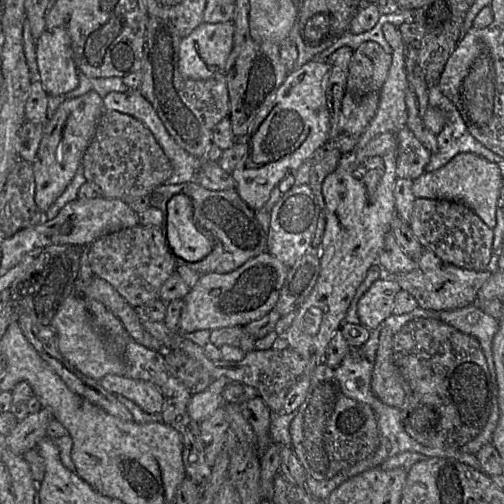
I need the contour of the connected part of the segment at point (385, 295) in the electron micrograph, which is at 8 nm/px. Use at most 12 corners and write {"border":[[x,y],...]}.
{"border":[[376,280],[357,304],[360,324],[374,330],[393,314],[401,290]]}

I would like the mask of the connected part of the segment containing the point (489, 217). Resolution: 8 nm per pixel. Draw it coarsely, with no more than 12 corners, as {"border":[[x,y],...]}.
{"border":[[473,153],[414,179],[416,198],[462,203],[493,229],[501,170]]}

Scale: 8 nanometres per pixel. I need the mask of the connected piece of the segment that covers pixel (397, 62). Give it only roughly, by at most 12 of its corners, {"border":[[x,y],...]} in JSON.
{"border":[[383,25],[392,63],[374,118],[353,151],[406,126],[407,72],[402,36]]}

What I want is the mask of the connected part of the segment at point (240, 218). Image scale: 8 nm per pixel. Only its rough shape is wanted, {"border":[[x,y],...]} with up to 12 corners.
{"border":[[163,183],[149,194],[165,213],[178,194],[213,244],[201,275],[229,273],[267,252],[268,229],[235,189]]}

